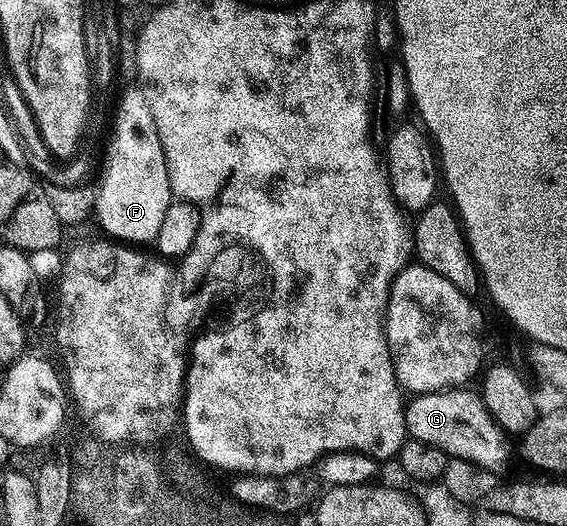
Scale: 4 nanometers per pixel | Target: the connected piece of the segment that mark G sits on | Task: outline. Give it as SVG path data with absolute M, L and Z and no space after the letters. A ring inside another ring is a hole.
M462 386L447 388L444 392L414 395L405 406L405 431L412 439L427 442L427 446L443 450L450 458L458 456L490 474L496 474L509 464L510 437L491 418L480 395L469 390Z

